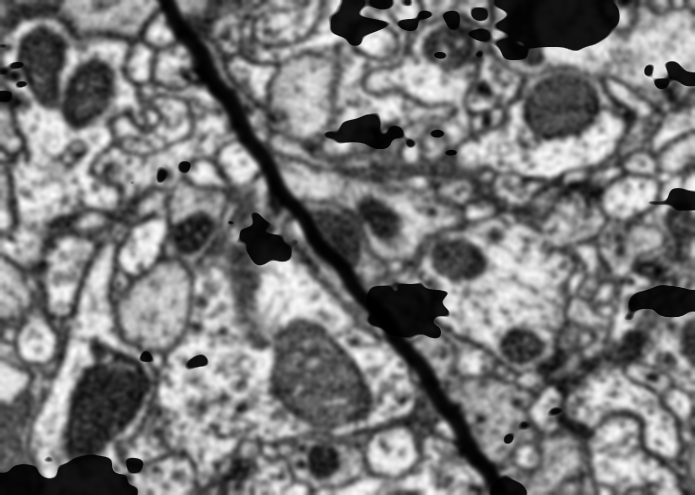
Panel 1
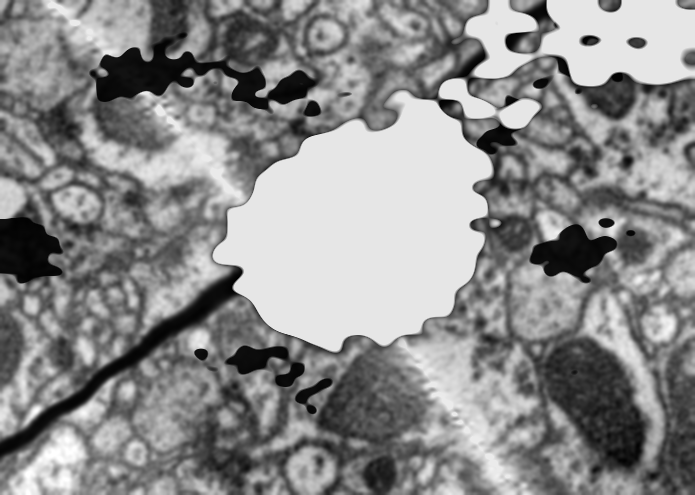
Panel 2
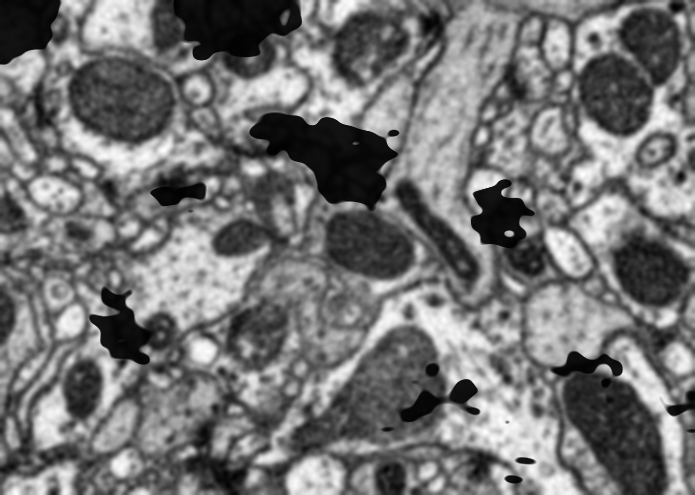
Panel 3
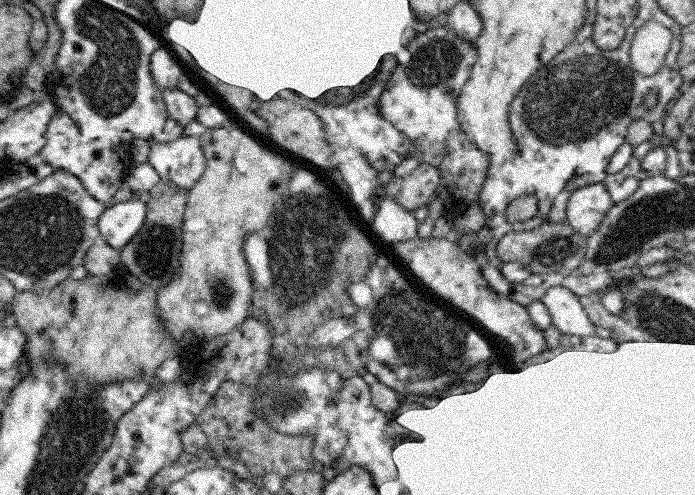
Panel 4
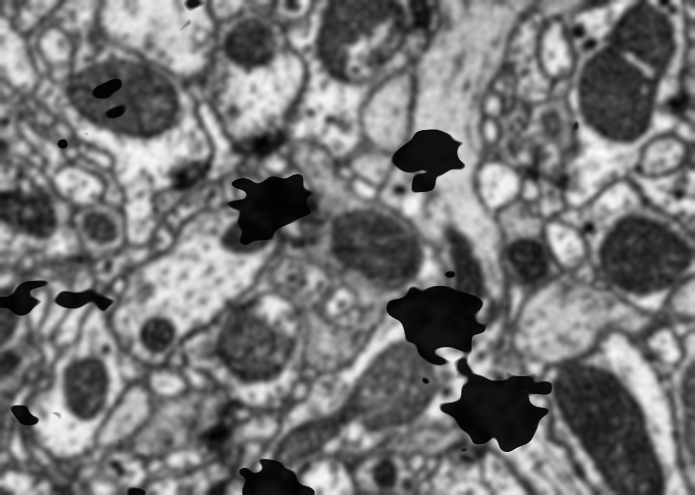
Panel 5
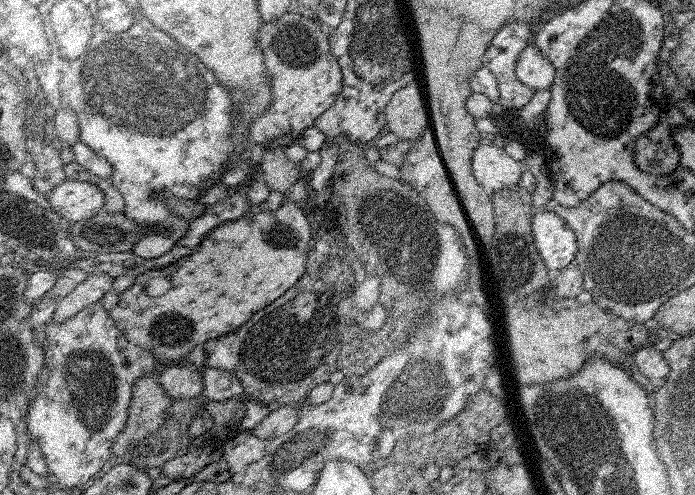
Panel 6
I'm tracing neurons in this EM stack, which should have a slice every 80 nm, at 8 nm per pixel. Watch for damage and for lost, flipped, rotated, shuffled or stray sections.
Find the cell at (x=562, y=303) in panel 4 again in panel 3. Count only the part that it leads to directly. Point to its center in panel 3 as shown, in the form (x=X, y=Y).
(x=71, y=323)

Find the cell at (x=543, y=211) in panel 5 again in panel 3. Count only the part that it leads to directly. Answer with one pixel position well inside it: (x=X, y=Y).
(x=552, y=206)

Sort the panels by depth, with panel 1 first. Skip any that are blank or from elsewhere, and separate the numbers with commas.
1, 2, 3, 5, 6, 4

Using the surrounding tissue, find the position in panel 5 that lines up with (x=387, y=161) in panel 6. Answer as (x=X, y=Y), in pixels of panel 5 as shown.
(x=374, y=185)

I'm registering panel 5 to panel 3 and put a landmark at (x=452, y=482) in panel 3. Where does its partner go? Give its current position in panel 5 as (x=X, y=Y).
(x=439, y=470)

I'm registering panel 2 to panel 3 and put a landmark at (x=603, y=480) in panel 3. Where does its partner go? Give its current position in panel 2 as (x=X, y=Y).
(x=586, y=464)

